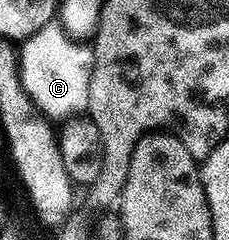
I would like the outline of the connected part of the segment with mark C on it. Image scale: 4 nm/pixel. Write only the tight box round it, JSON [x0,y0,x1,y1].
[19,22,93,121]

